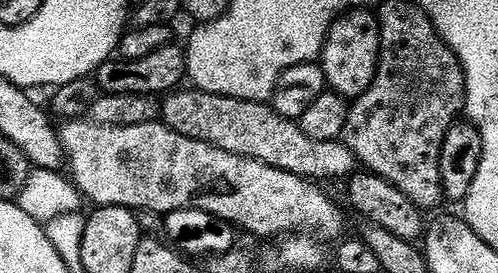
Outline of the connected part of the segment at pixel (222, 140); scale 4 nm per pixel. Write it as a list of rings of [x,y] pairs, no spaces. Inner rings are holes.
[[[176,90],[162,97],[161,120],[169,130],[185,134],[185,138],[205,142],[229,154],[265,162],[265,166],[297,174],[312,182],[346,182],[357,171],[356,158],[346,144],[339,140],[317,142],[317,138],[309,138],[309,134],[305,134],[305,130],[301,130],[296,121],[277,114],[270,103],[229,98],[198,90],[183,91]]]

